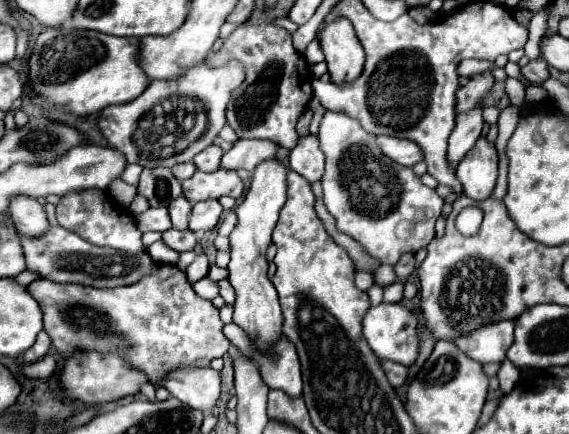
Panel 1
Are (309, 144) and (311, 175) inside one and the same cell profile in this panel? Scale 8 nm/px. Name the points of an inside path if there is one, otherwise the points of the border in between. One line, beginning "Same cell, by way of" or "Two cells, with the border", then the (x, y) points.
Same cell, by way of (310, 160)

